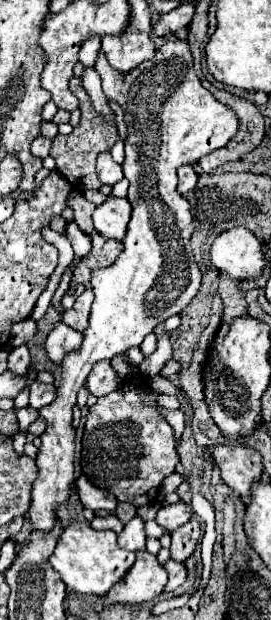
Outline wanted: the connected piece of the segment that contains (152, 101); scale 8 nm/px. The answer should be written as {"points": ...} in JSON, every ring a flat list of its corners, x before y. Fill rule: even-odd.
{"points":[[167,40,155,54,153,60,147,60,139,66,139,76,123,76,121,72,113,70,103,56,103,52,97,58,95,70,99,72,103,80,103,92,109,100,117,102,125,112,127,122,127,142,125,142,125,178,131,182,129,186,129,202,133,206,133,216,127,226,127,236,123,240,123,252,119,254,117,262,111,268,95,270,91,276,91,286,95,292,95,300,91,306,91,318,89,328,85,330,83,344,77,352,71,352,61,362,61,386,57,388,57,398,47,408,41,408,41,416,47,420,47,430,41,434,41,450,37,454,37,468,39,476,31,490,31,508,29,508,29,520,33,524,33,530,49,532,57,520,57,508,61,502,67,500,71,486,75,482,73,476,73,450,75,450,75,430,71,426,71,410,77,402,77,390,87,380,91,368,99,360,109,360,117,354,123,354,131,346,139,346,143,338,155,330,157,324,165,322,169,316,179,314,199,292,201,286,201,270,193,258,191,248,191,234,193,234,193,214,189,202,177,192,178,177,177,168,183,164,195,164,203,156,223,148,237,132,237,116,217,102,209,90,203,88,199,82,195,70,193,70,193,58,189,52,187,40]]}

